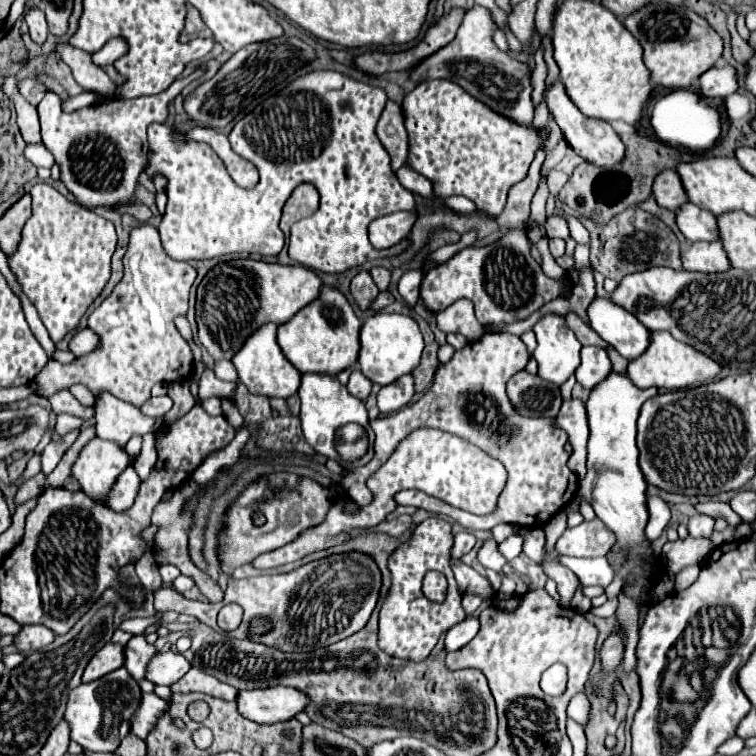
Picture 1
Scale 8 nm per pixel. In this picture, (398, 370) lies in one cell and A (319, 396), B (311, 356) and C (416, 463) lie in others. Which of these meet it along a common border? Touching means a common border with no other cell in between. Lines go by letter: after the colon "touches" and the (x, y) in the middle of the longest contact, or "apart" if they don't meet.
A: apart
B: touches (359, 342)
C: apart

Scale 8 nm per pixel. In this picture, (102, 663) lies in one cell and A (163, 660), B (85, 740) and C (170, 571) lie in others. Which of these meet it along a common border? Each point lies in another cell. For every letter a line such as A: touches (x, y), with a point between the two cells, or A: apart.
A: apart
B: touches (103, 675)
C: apart

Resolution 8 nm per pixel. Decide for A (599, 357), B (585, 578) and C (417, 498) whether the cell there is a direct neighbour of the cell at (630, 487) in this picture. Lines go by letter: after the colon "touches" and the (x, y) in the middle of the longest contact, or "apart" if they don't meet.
A: touches (601, 381)
B: touches (612, 568)
C: touches (577, 487)

